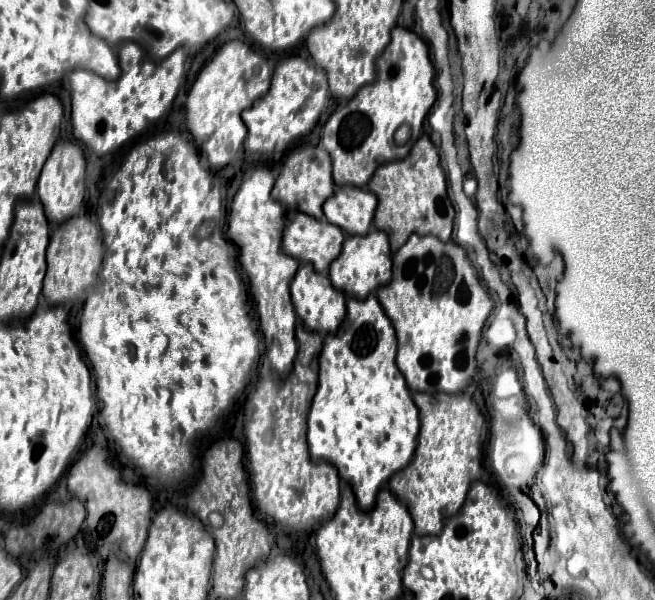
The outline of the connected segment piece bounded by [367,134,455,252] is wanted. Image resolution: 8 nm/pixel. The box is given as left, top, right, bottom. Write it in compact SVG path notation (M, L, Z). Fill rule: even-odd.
M421 136L409 156L403 160L389 162L387 166L379 166L371 176L367 188L377 196L379 204L375 210L375 228L383 230L389 236L391 250L395 252L403 242L407 242L409 234L433 234L443 242L451 240L453 230L453 216L455 210L447 196L445 174L439 166L439 152L429 140L429 136Z

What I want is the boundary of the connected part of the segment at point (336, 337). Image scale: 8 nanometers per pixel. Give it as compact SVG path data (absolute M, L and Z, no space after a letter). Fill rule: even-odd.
M375 294L359 302L347 300L347 318L337 332L327 334L319 356L319 386L307 414L307 444L313 460L325 460L339 470L339 476L351 484L361 510L371 510L381 486L409 464L417 446L419 410L411 400L403 374L395 364L395 330Z

